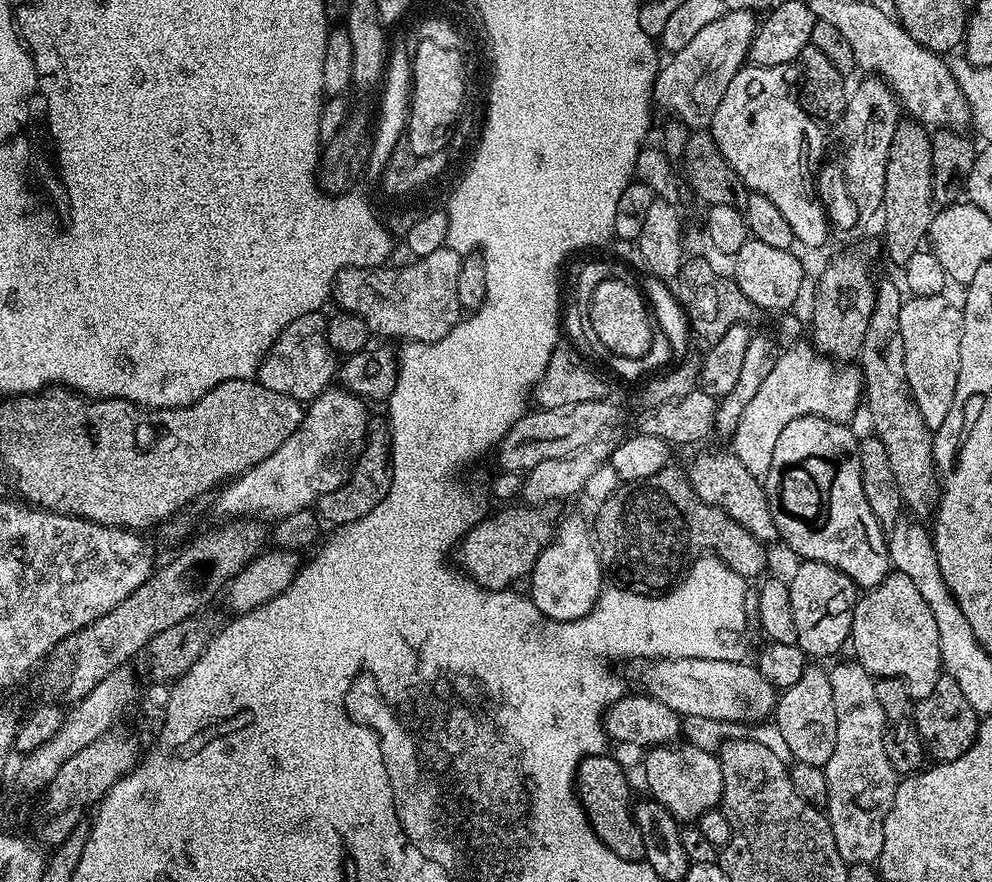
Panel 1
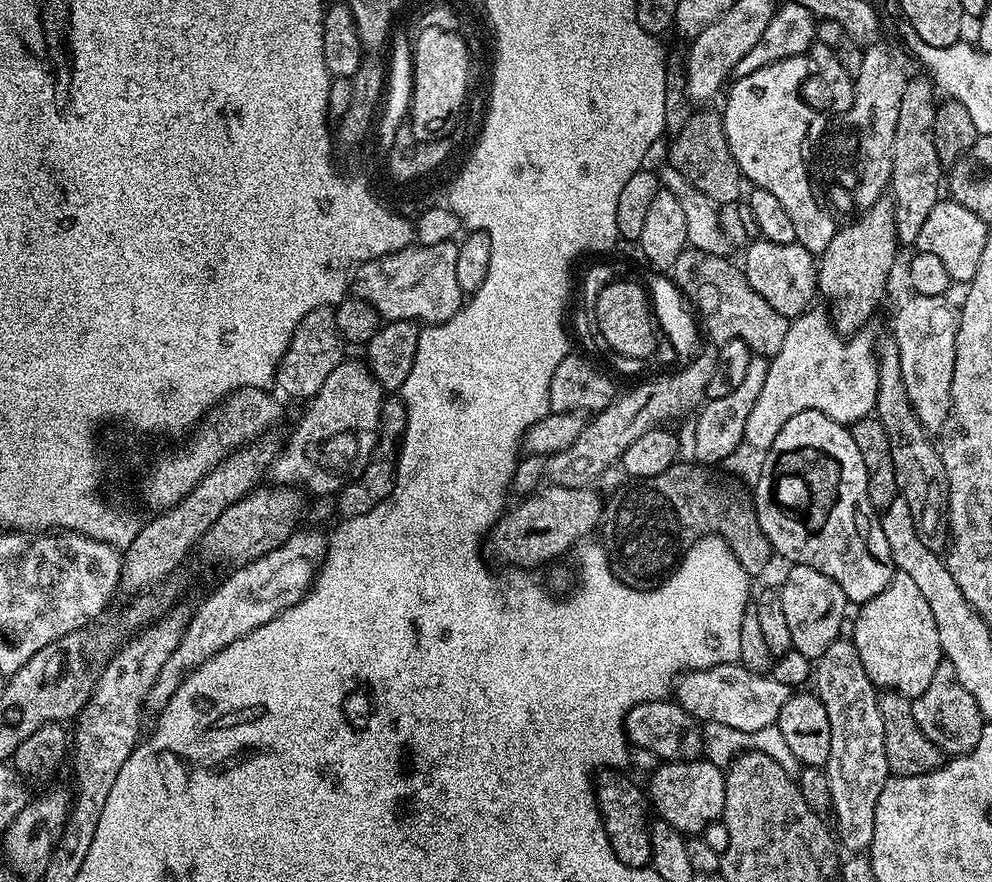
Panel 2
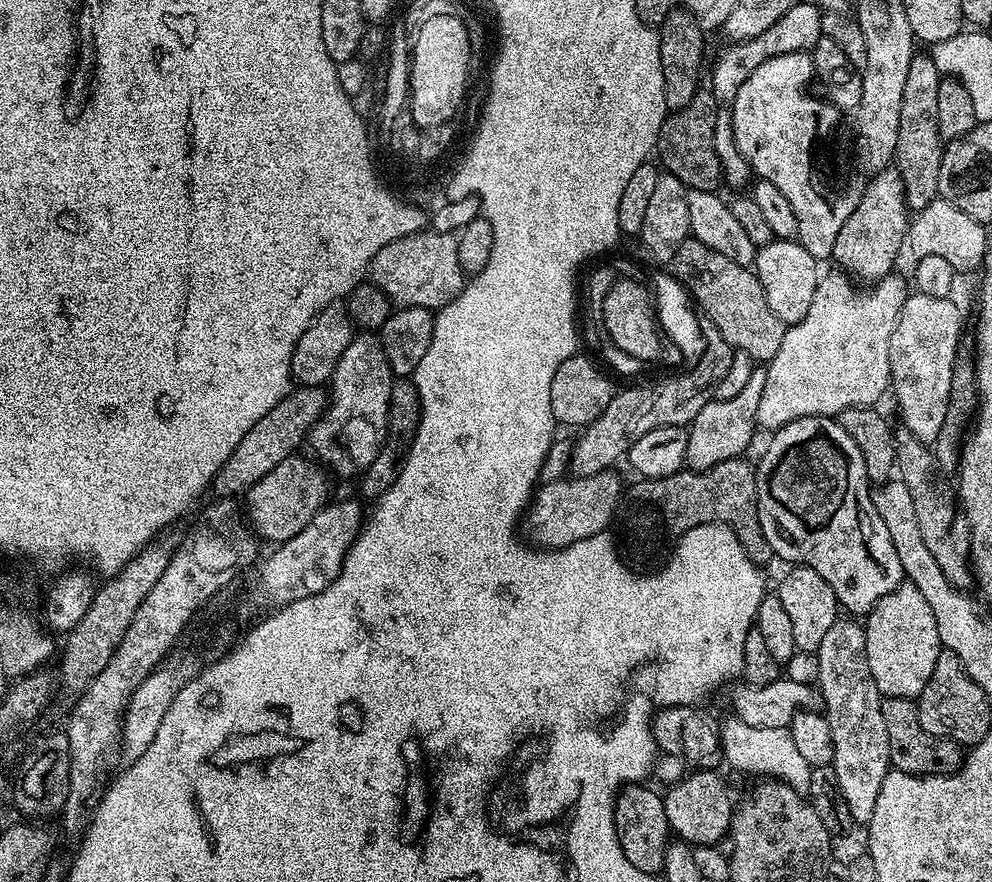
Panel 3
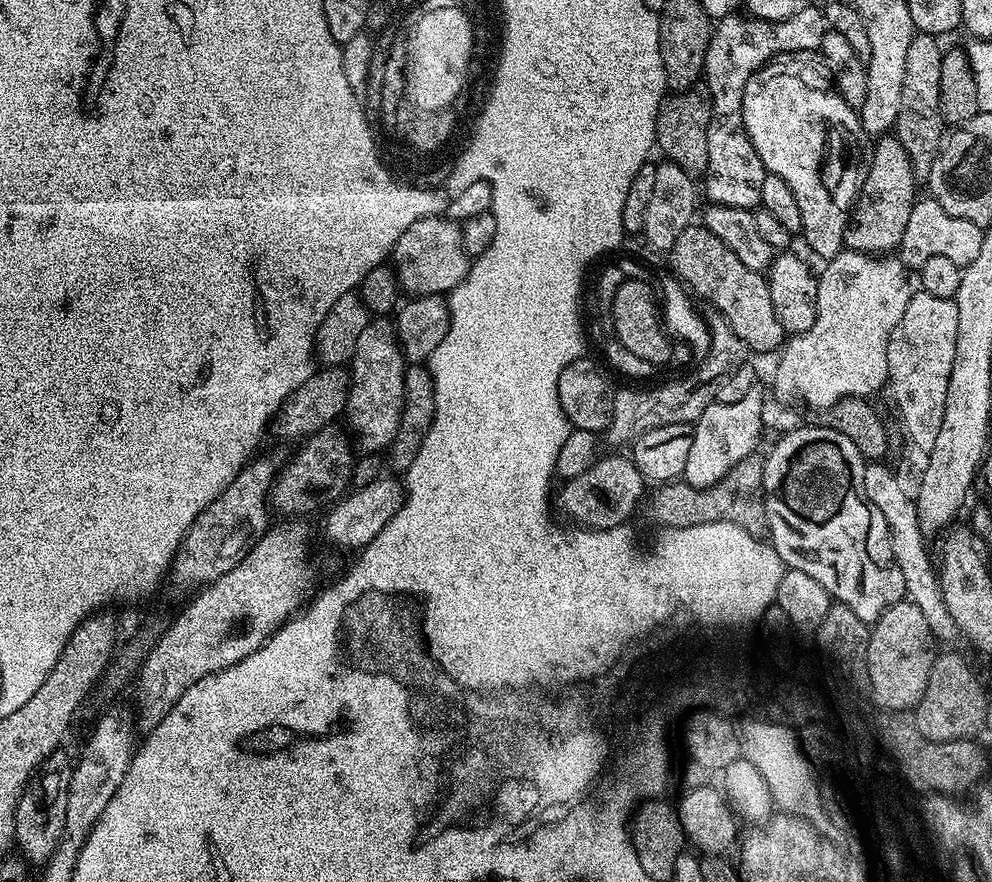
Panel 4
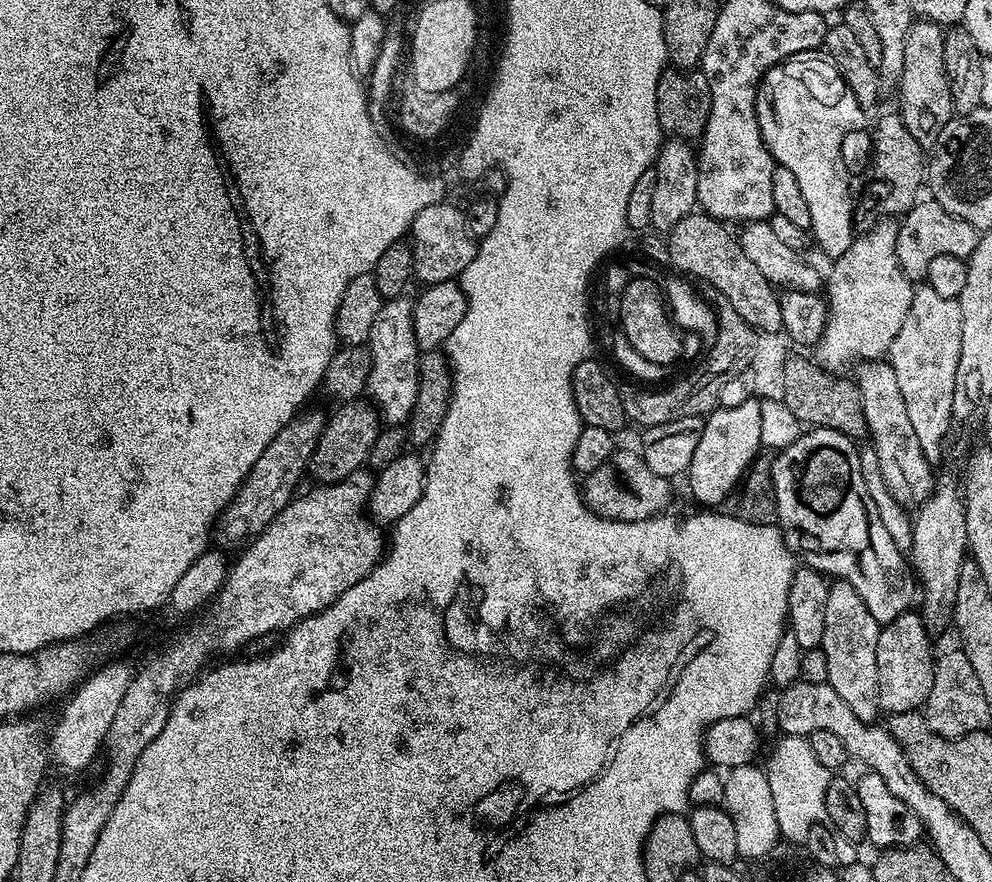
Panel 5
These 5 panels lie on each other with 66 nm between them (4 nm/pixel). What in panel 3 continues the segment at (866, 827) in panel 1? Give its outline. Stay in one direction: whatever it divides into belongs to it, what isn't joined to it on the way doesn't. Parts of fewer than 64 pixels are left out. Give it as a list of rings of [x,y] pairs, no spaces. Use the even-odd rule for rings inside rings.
[[[837,618],[834,626],[830,626],[830,630],[826,630],[826,635],[822,637],[822,646],[818,646],[816,657],[818,688],[823,695],[823,703],[827,705],[830,738],[834,738],[831,765],[836,775],[836,786],[853,821],[864,826],[874,814],[874,798],[878,798],[878,790],[882,790],[882,778],[886,778],[892,759],[890,737],[886,734],[886,722],[882,719],[879,703],[852,704],[859,688],[870,694],[876,692],[874,678],[870,674],[870,662],[866,662],[863,623],[855,624],[852,620]]]

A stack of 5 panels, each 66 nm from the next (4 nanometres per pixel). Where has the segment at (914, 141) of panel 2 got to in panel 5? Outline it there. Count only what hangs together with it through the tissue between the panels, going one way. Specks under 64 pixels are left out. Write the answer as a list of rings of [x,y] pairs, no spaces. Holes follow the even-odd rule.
[[[913,19],[906,34],[906,58],[900,75],[900,108],[898,114],[910,130],[910,138],[920,143],[921,148],[928,150],[936,143],[938,134],[952,121],[954,109],[950,98],[950,88],[946,78],[944,61],[945,29],[932,20]]]

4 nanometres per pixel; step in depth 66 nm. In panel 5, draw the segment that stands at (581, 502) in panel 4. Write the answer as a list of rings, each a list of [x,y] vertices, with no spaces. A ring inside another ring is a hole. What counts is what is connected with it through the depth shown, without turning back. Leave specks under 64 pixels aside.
[[[639,451],[613,452],[598,470],[587,473],[582,480],[582,495],[585,504],[592,512],[604,516],[608,520],[621,520],[622,522],[638,522],[651,520],[654,516],[667,513],[668,503],[672,500],[673,481],[666,476],[654,474],[650,466],[646,466]]]

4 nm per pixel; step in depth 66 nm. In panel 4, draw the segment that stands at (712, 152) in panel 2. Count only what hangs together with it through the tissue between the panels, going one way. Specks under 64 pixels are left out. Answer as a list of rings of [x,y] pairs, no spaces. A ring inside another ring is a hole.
[[[697,82],[681,92],[665,95],[660,104],[656,119],[656,148],[664,151],[667,159],[672,160],[693,178],[703,177],[708,170],[710,149],[706,142],[706,130],[710,130],[712,95],[707,83]]]

